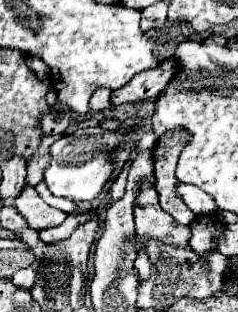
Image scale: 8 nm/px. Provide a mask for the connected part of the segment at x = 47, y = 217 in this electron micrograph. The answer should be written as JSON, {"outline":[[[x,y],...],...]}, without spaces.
{"outline":[[[26,185],[26,193],[20,193],[20,197],[16,199],[16,207],[26,215],[30,227],[36,227],[38,231],[58,227],[66,219],[66,213],[44,203],[44,199],[36,193],[36,187],[32,185]]]}

